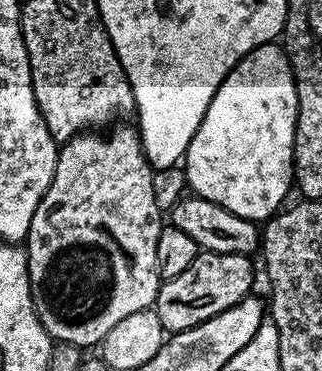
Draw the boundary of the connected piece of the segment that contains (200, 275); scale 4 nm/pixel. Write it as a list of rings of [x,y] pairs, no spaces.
[[[199,252],[193,263],[189,263],[189,267],[181,271],[181,275],[163,281],[159,286],[153,308],[161,319],[164,330],[168,334],[180,333],[241,303],[241,299],[245,299],[252,292],[251,284],[255,281],[255,269],[251,266],[251,260],[246,253]]]

